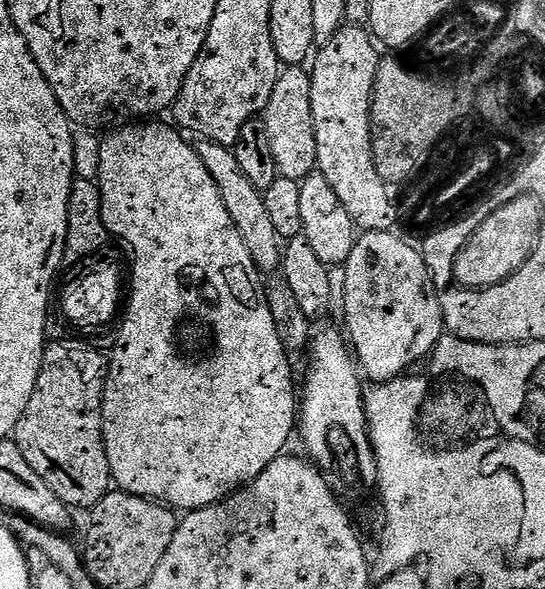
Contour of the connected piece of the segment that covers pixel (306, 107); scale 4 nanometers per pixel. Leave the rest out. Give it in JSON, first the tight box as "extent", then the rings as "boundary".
{"extent":[263,66,315,182],"boundary":[[[288,66],[284,73],[271,81],[270,91],[263,105],[263,136],[266,141],[267,155],[271,167],[278,177],[299,182],[313,171],[315,161],[315,140],[312,137],[312,95],[310,93],[310,76],[303,67]]]}

